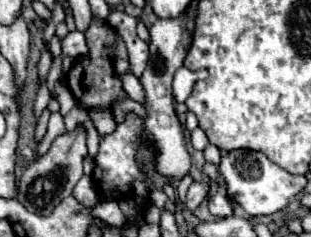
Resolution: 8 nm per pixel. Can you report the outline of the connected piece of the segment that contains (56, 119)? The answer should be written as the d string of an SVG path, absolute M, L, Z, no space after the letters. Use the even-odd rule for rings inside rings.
M52 112L52 116L50 116L50 122L48 122L48 132L46 132L46 136L42 138L42 150L38 150L38 154L42 156L42 154L46 154L46 150L50 148L50 142L58 136L58 134L62 134L66 128L64 128L64 118L62 118L62 114L60 112Z

